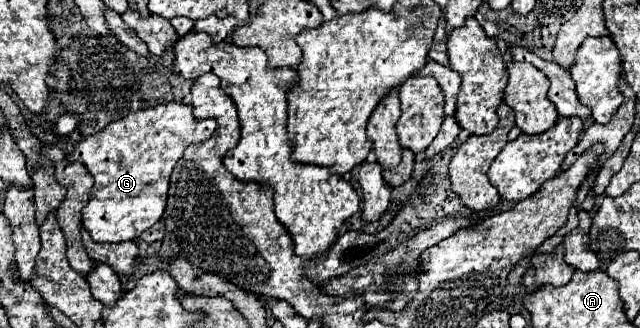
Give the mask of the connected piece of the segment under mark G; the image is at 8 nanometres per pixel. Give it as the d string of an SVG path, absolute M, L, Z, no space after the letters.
M164 103L130 113L102 131L84 137L72 151L70 161L80 161L94 177L93 198L82 209L82 225L90 237L108 243L130 241L160 221L174 165L188 145L208 139L214 129L216 121L198 121L190 105Z

